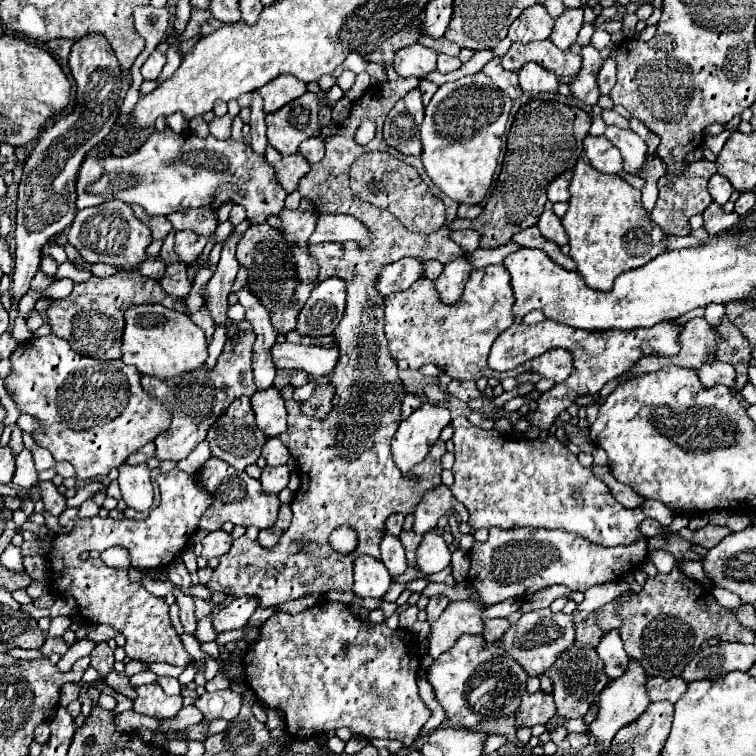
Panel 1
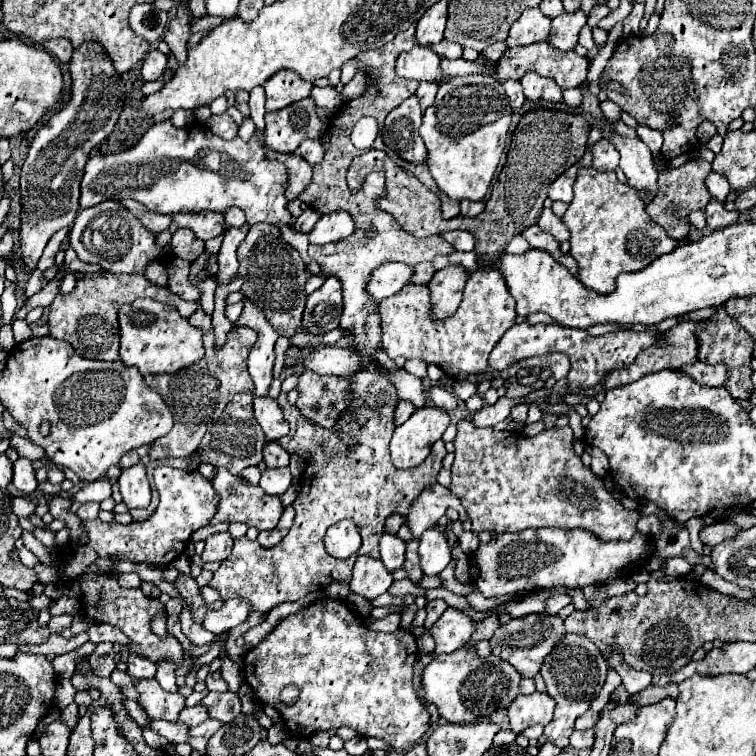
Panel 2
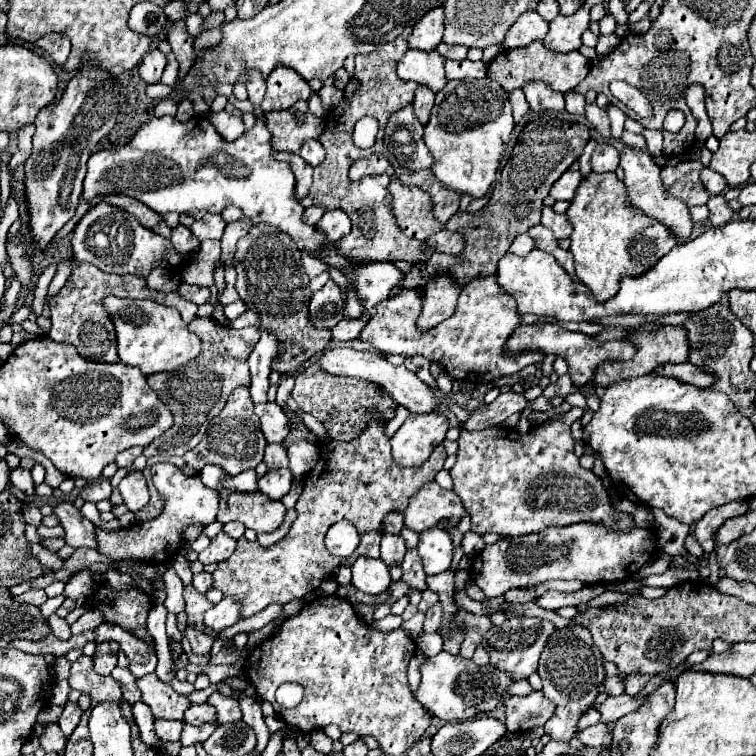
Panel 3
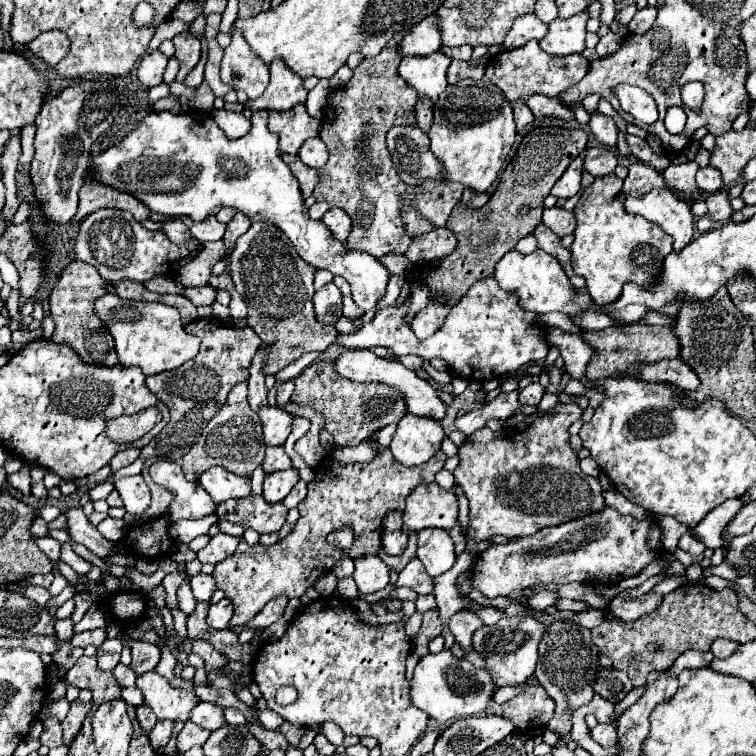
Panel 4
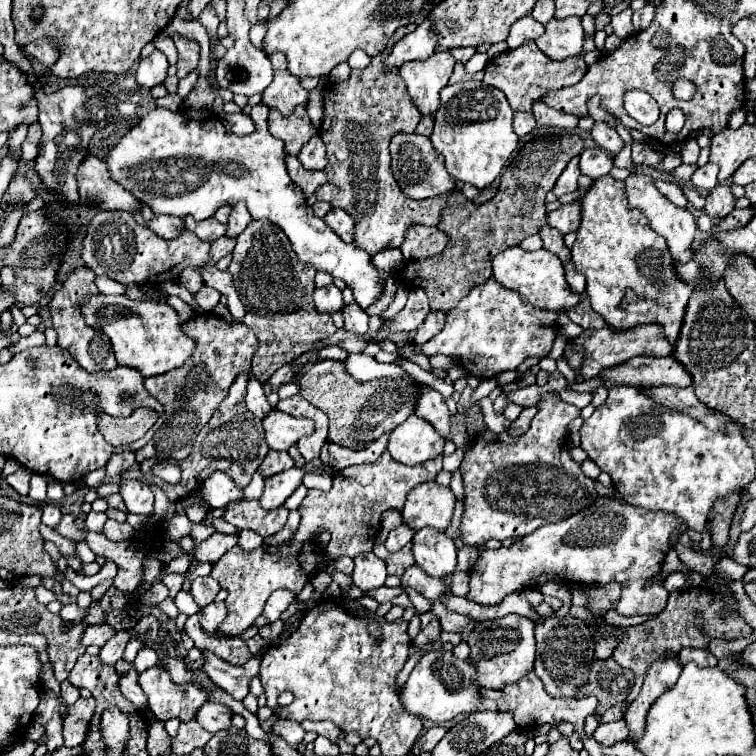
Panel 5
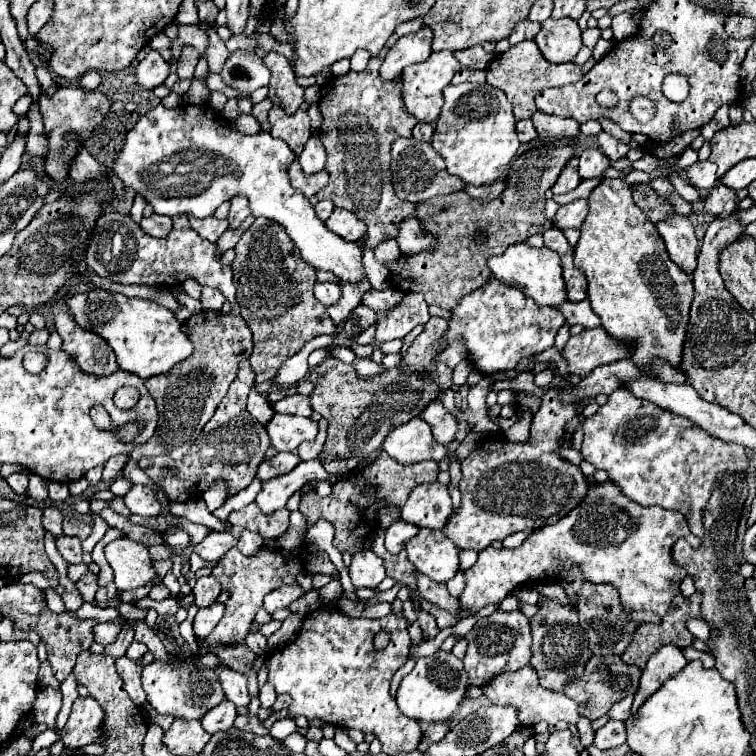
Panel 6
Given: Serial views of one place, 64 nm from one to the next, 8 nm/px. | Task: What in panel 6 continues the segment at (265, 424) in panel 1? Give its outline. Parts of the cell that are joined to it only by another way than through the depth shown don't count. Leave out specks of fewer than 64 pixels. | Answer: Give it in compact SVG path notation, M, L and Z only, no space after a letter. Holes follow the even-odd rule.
M274 414L272 420L266 424L270 444L280 452L288 450L294 452L300 442L312 440L318 434L318 426L310 418L302 416L284 416L284 414Z

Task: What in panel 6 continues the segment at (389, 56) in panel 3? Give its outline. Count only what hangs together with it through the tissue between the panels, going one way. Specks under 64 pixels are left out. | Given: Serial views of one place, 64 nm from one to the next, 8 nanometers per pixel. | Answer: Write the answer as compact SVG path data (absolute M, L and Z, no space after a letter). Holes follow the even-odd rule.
M414 20L414 22L404 22L404 26L398 26L392 34L392 38L386 42L386 46L382 48L382 52L378 56L372 56L366 70L362 72L354 72L350 70L346 76L342 78L330 78L322 90L320 90L320 110L324 116L322 128L318 132L326 154L328 154L328 174L330 174L330 182L316 194L318 200L330 198L334 202L334 206L350 210L358 216L358 220L362 220L368 228L364 234L364 246L374 250L378 244L382 244L384 240L396 240L398 238L398 228L400 224L412 216L416 218L416 204L412 202L404 202L396 196L394 188L392 188L392 174L390 174L390 144L400 138L400 136L412 136L412 128L418 124L416 118L412 118L412 114L408 114L404 102L402 102L402 82L400 80L382 80L380 78L380 64L386 56L386 52L394 46L394 42L404 36L404 34L412 34L416 30L422 28L422 20Z

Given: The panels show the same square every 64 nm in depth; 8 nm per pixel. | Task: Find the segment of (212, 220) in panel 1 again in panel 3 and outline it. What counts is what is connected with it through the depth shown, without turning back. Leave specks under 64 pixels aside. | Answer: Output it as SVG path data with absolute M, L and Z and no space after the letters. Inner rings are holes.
M206 214L200 220L194 220L192 216L180 216L180 224L190 228L198 240L208 240L208 238L220 240L226 228L226 222L222 220L220 214Z

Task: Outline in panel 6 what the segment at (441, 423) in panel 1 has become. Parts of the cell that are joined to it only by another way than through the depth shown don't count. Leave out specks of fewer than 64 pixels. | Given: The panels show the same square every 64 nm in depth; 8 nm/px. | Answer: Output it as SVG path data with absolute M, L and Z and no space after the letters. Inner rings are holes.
M412 418L410 422L392 430L386 436L382 448L400 464L447 458L450 460L451 482L458 485L462 479L460 463L456 461L456 453L448 452L442 444L438 444L432 436L430 426L420 418Z

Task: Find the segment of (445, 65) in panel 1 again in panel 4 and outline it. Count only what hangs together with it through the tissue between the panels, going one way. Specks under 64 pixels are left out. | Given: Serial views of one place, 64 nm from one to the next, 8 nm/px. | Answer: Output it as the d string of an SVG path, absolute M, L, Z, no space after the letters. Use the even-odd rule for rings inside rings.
M452 60L452 64L448 66L448 82L456 84L464 78L472 78L472 80L480 80L484 76L484 66L470 66L464 60Z

